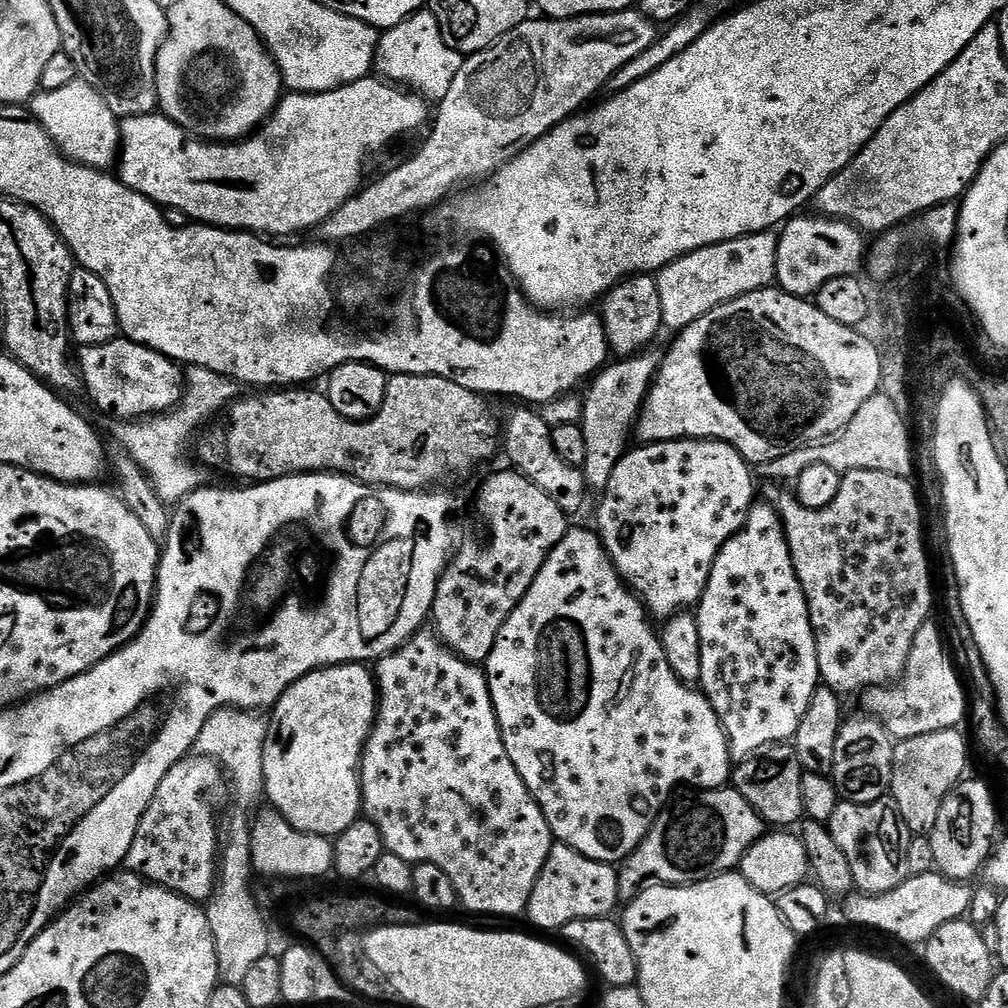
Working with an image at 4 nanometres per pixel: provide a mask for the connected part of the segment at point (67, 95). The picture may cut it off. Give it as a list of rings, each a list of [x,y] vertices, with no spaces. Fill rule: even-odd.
[[[77,79],[62,90],[41,91],[30,101],[31,115],[50,134],[60,151],[77,164],[108,170],[120,154],[120,120],[106,106],[104,95],[85,80]]]

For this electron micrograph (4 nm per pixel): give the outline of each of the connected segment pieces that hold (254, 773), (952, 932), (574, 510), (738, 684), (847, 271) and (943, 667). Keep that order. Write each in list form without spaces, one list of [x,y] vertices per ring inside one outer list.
[[[219,708],[210,714],[210,718],[206,718],[206,726],[202,726],[202,734],[198,734],[196,739],[195,751],[201,756],[209,756],[227,775],[228,772],[232,775],[236,796],[244,804],[256,804],[264,796],[264,751],[268,720],[260,716],[263,715],[242,708]]]
[[[968,918],[951,920],[942,925],[923,945],[922,951],[928,959],[928,968],[953,992],[964,1000],[979,1002],[984,999],[994,975],[994,954],[986,950],[980,928],[972,925]]]
[[[516,406],[516,409],[505,419],[502,424],[502,452],[508,455],[508,460],[515,471],[521,472],[534,486],[546,490],[558,506],[570,518],[576,515],[588,504],[590,489],[583,471],[580,468],[570,466],[558,458],[558,450],[554,450],[552,441],[553,427],[543,420],[539,411],[533,410],[528,406]]]
[[[753,503],[742,530],[738,534],[734,534],[734,538],[730,538],[726,542],[726,546],[722,546],[722,550],[710,570],[710,578],[704,591],[704,597],[700,600],[694,615],[698,622],[698,638],[702,638],[702,674],[700,675],[699,687],[710,702],[710,706],[714,706],[714,714],[718,714],[720,725],[724,727],[724,733],[728,739],[729,756],[732,757],[733,761],[739,762],[772,744],[783,744],[791,741],[795,737],[798,726],[802,726],[802,718],[806,718],[806,710],[814,698],[816,689],[821,687],[822,681],[818,666],[816,639],[808,613],[808,600],[804,596],[802,586],[798,582],[798,574],[794,570],[790,546],[786,542],[786,534],[784,533],[784,523],[780,520],[780,513],[771,503]]]
[[[823,214],[804,215],[791,217],[783,225],[784,233],[779,233],[775,283],[786,294],[812,298],[830,282],[830,278],[854,276],[861,271],[866,260],[866,236],[847,220],[836,220]]]
[[[929,622],[918,630],[908,664],[904,667],[904,675],[895,686],[865,688],[859,700],[864,707],[861,709],[883,722],[897,741],[918,738],[922,734],[947,728],[960,728],[966,720],[966,688],[946,647],[941,625],[939,628],[935,622]]]

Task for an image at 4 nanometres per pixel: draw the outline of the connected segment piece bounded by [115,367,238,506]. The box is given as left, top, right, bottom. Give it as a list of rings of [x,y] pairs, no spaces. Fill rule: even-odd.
[[[189,367],[183,401],[169,412],[117,423],[115,443],[129,452],[142,471],[148,473],[158,498],[162,498],[169,506],[179,505],[180,501],[205,483],[203,474],[184,457],[184,440],[191,441],[209,423],[207,420],[211,416],[218,415],[220,411],[223,413],[237,396],[238,385],[229,376],[214,370]]]

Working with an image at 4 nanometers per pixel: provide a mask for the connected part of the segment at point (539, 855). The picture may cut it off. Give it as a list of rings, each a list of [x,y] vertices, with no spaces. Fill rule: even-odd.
[[[432,630],[417,632],[398,651],[382,657],[375,665],[374,675],[378,689],[376,723],[372,726],[372,733],[368,736],[360,759],[360,789],[364,795],[363,815],[372,820],[374,826],[378,826],[385,849],[391,855],[402,858],[407,864],[433,864],[438,866],[438,870],[446,870],[450,882],[454,882],[457,901],[461,905],[465,904],[470,911],[485,912],[488,916],[516,916],[519,912],[520,915],[527,913],[534,882],[538,882],[538,874],[542,874],[542,866],[550,854],[554,837],[538,802],[530,794],[526,782],[522,782],[514,762],[510,762],[510,754],[506,754],[494,702],[490,698],[487,675],[477,665],[469,664],[448,649],[444,641]]]

